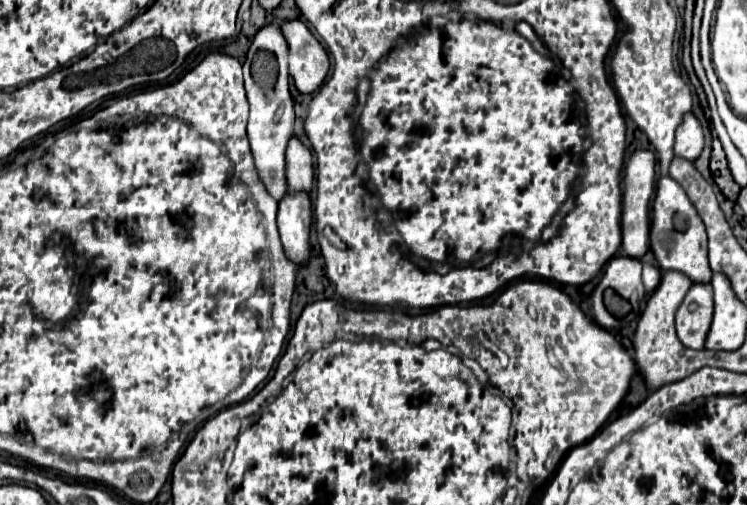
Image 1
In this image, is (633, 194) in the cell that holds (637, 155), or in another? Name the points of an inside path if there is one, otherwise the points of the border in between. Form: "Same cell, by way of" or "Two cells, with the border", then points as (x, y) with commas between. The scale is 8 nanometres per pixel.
Same cell, by way of (631, 175)

